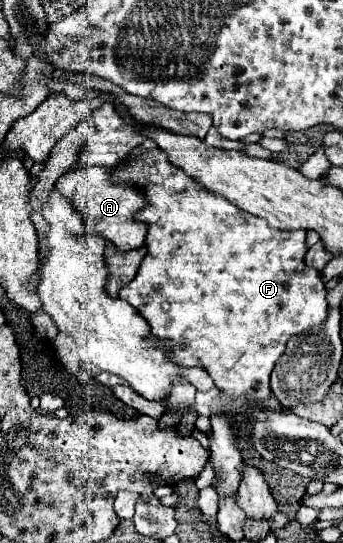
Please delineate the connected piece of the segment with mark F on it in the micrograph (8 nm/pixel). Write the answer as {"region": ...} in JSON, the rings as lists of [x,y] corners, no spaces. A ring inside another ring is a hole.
{"region":[[[153,149],[153,151],[145,151],[133,159],[123,159],[119,161],[117,167],[113,167],[113,183],[133,183],[133,187],[137,187],[143,195],[145,195],[145,201],[147,205],[137,211],[133,217],[137,221],[143,221],[147,223],[149,227],[149,233],[147,233],[147,239],[145,239],[145,249],[147,249],[147,255],[145,259],[141,261],[141,267],[135,275],[135,279],[125,285],[119,295],[121,299],[125,299],[127,303],[131,303],[141,317],[145,317],[153,329],[153,335],[157,335],[159,339],[167,339],[169,341],[169,359],[173,363],[179,363],[179,365],[185,365],[185,367],[203,367],[213,383],[217,385],[219,391],[235,397],[235,403],[239,405],[239,413],[243,413],[245,407],[249,407],[249,403],[261,403],[265,401],[271,391],[269,391],[269,375],[271,375],[271,369],[275,367],[275,361],[279,355],[283,355],[285,351],[285,345],[287,341],[301,333],[301,331],[307,331],[309,327],[313,325],[321,325],[327,317],[327,301],[325,301],[325,285],[321,281],[321,275],[313,269],[313,267],[307,267],[303,263],[303,257],[307,253],[307,245],[305,245],[305,231],[277,231],[273,227],[269,227],[265,223],[265,219],[259,219],[247,211],[241,211],[239,207],[231,205],[225,197],[221,195],[215,195],[213,191],[207,191],[203,185],[199,185],[193,177],[189,177],[183,169],[175,167],[169,159],[167,159],[167,153],[161,151],[161,149]]]}

